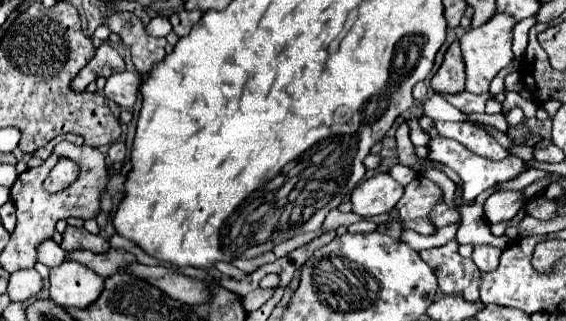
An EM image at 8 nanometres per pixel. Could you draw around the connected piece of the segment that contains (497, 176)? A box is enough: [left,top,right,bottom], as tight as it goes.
[427,137,527,201]

